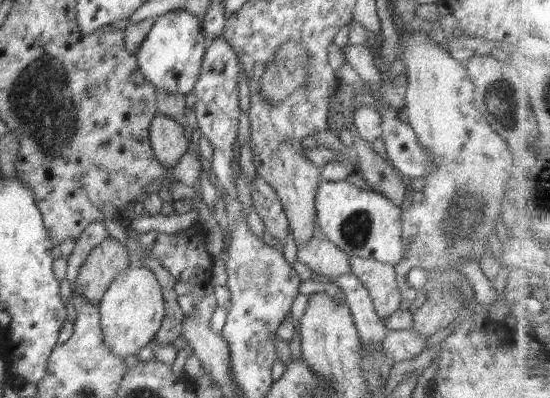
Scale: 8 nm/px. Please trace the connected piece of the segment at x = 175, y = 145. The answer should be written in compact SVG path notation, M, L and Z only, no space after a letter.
M155 114L148 130L154 156L167 168L172 168L194 142L188 130L171 116Z

